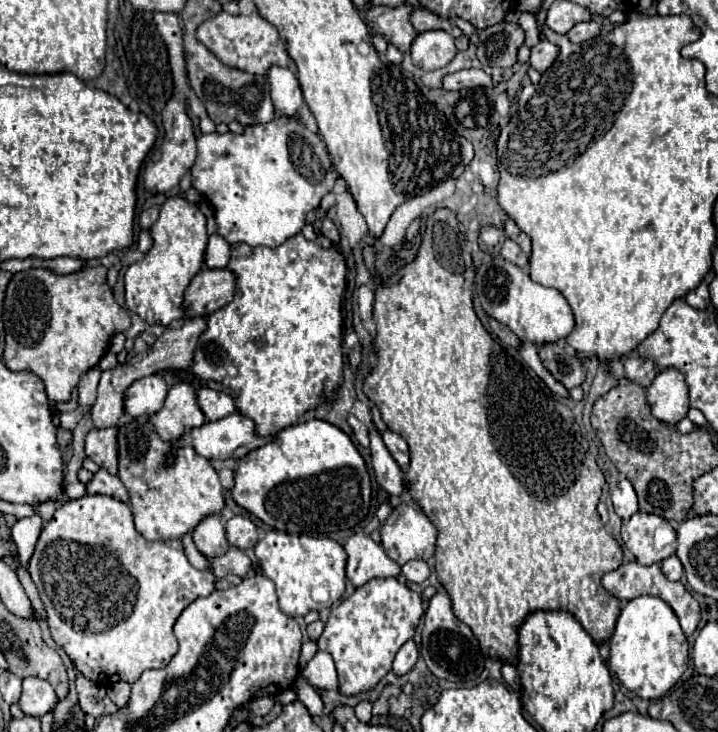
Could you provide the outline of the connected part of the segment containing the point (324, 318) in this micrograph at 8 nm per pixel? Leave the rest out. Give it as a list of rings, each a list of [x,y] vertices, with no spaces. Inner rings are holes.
[[[296,234],[278,248],[234,244],[228,270],[236,274],[234,300],[210,314],[208,330],[198,340],[192,372],[230,388],[236,394],[236,410],[250,418],[256,424],[256,434],[264,438],[296,424],[304,412],[314,410],[324,396],[334,396],[342,386],[340,304],[346,288],[346,262],[336,248],[324,250],[320,244]]]

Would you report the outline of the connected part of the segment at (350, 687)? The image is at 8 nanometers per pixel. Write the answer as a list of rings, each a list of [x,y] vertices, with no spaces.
[[[398,578],[370,580],[336,606],[318,638],[318,648],[334,656],[340,690],[350,696],[374,688],[390,672],[398,648],[414,636],[422,614],[424,606],[420,594]]]

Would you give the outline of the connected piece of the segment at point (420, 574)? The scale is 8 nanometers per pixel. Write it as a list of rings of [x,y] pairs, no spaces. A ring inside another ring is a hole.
[[[412,560],[402,566],[402,576],[410,582],[424,582],[430,576],[430,566],[424,560]]]

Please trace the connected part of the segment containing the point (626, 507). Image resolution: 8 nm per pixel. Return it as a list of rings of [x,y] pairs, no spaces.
[[[620,478],[616,488],[612,490],[612,504],[616,514],[622,520],[628,520],[634,512],[638,512],[638,498],[632,484],[626,478]]]

